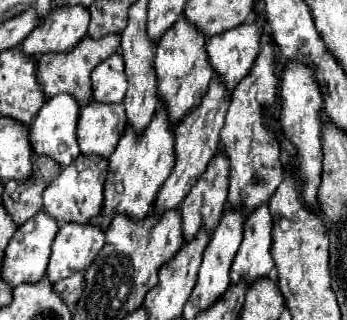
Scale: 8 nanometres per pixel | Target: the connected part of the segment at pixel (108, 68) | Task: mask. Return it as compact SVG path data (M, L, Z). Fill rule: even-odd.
M121 54L109 56L91 72L91 86L93 86L93 100L97 102L123 102L127 92L127 78L125 78L125 64Z

